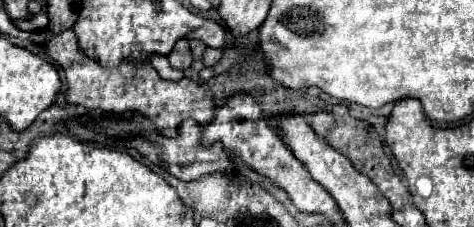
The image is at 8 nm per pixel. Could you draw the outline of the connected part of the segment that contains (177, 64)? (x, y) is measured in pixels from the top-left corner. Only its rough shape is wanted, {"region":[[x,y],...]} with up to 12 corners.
{"region":[[179,40],[169,54],[175,70],[187,70],[193,58],[189,40]]}

